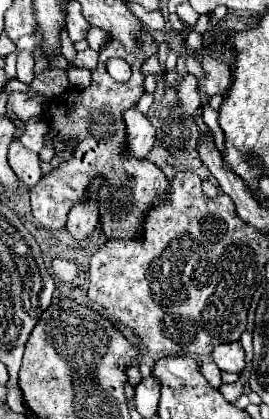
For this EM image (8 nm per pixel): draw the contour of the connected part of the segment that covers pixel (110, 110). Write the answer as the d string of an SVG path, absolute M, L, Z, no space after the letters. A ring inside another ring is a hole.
M144 29L140 37L140 53L126 53L126 49L120 49L120 41L110 37L104 47L100 49L100 59L102 61L94 71L92 71L92 83L86 89L68 89L64 91L64 97L56 97L50 101L46 107L46 119L48 119L48 135L46 143L54 147L54 153L62 149L62 145L70 139L76 141L70 159L62 161L58 169L52 169L48 175L42 177L42 181L30 189L30 201L32 201L32 215L34 219L48 229L62 229L66 225L68 213L72 205L76 205L84 193L88 183L92 181L94 175L102 175L106 179L106 187L102 187L102 229L108 239L134 239L140 231L140 225L152 209L158 199L164 197L168 191L168 179L164 173L148 159L134 159L124 153L124 111L134 107L138 99L144 95L144 75L142 75L142 65L156 55L158 43L156 39ZM110 57L122 57L130 63L132 67L132 77L126 83L114 81L104 67L104 61Z

